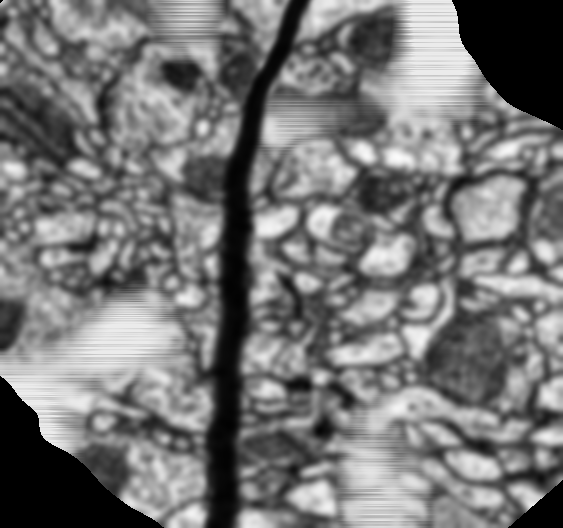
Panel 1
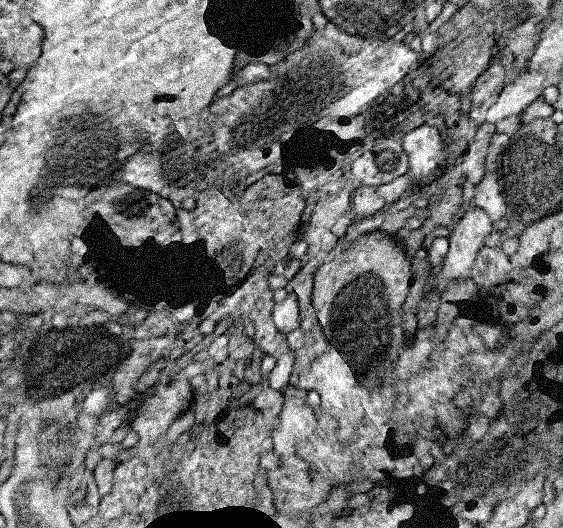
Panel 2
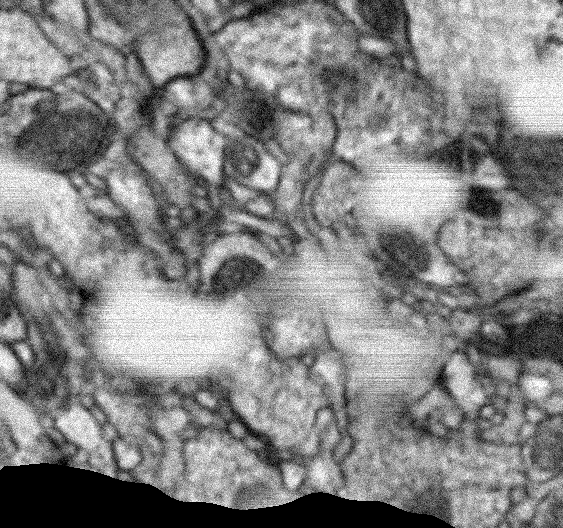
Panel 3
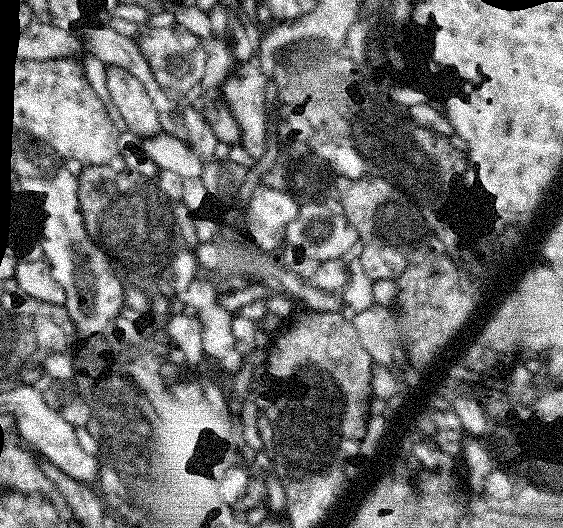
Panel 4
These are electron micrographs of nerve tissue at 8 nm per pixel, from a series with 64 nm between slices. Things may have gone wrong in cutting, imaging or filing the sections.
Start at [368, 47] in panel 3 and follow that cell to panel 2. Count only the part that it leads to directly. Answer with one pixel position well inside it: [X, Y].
[251, 73]

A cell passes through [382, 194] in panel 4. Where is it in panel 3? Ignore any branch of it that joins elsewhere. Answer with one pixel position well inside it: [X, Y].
[315, 138]

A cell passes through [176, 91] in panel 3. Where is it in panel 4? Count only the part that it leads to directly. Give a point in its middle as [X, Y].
[245, 92]

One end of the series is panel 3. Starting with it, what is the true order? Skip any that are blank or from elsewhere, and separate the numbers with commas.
3, 1, 2, 4

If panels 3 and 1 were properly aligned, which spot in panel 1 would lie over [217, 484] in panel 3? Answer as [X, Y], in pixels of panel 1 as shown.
[151, 488]

